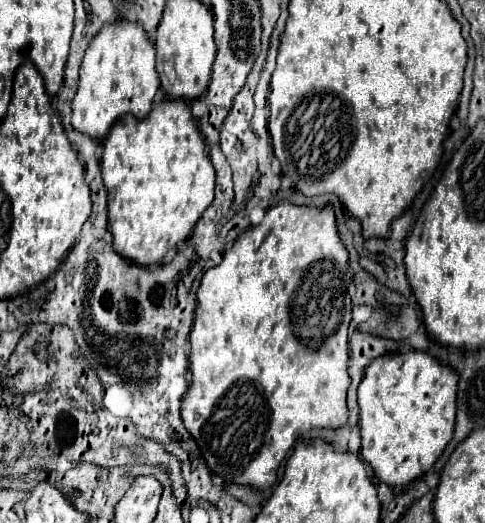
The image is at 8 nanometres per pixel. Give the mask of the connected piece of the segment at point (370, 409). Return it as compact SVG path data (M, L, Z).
M407 351L395 355L383 355L375 359L367 369L359 385L359 429L361 429L361 457L367 461L379 479L397 491L403 491L409 483L423 477L445 451L455 431L457 411L457 373L441 365L435 357L423 351Z

